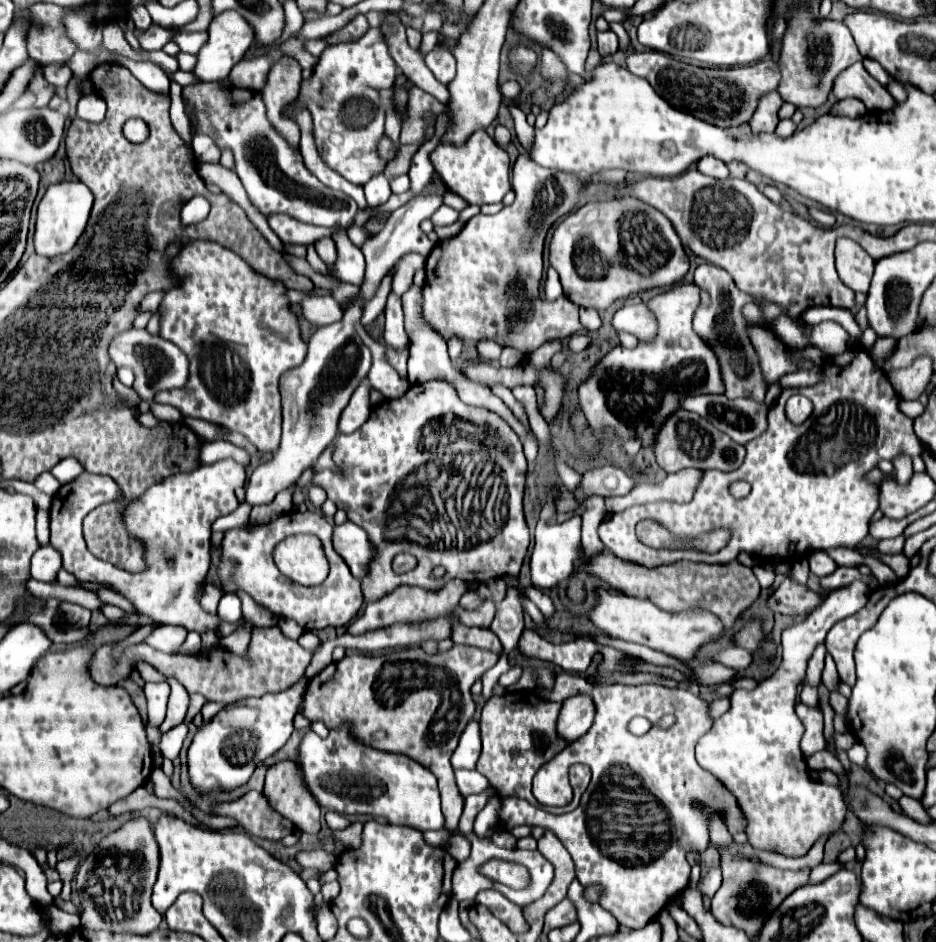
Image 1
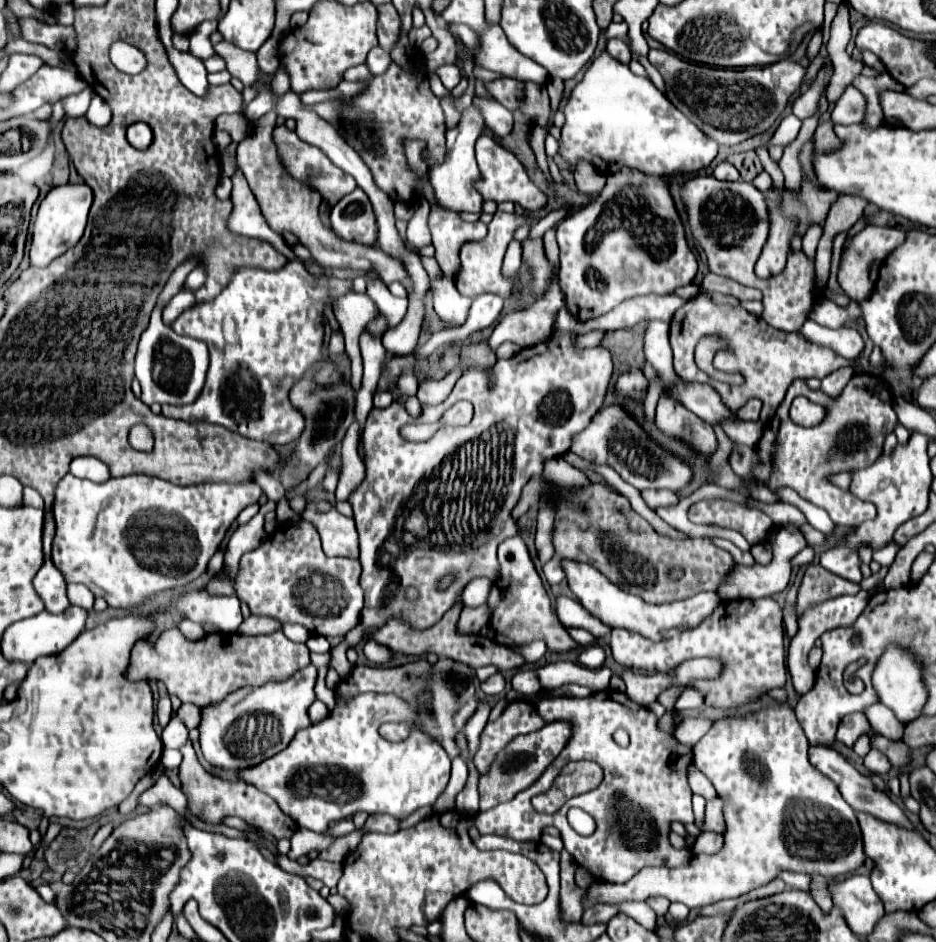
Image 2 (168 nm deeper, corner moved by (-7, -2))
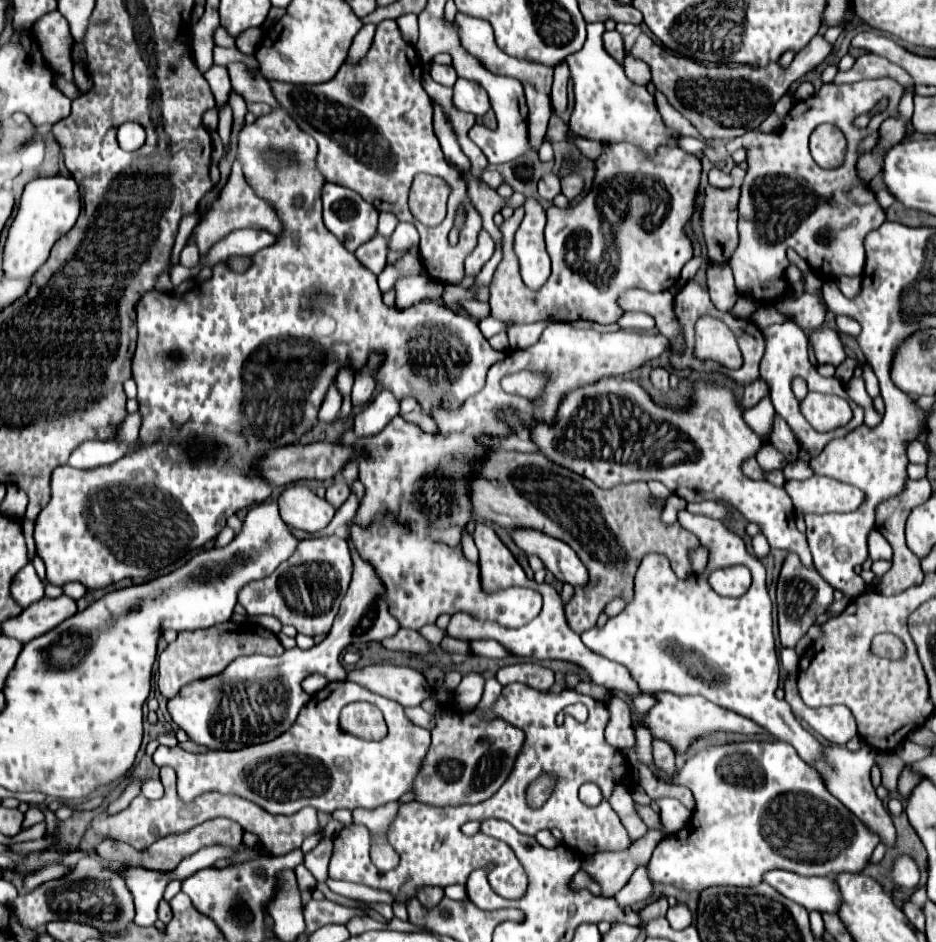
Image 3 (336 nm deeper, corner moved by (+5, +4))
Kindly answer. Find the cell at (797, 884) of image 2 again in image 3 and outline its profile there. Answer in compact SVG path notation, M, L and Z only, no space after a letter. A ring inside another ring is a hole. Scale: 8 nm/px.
M771 870L765 876L767 884L771 884L779 894L791 898L793 902L805 906L809 912L831 912L835 914L839 910L839 890L835 888L835 882L831 878L819 878L819 876L799 876L787 870Z

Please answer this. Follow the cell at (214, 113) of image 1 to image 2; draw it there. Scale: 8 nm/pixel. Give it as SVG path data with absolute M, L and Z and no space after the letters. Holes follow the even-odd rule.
M355 188L345 196L345 202L335 204L335 216L331 216L333 228L343 240L375 244L377 242L377 224L373 216L371 202L367 194Z

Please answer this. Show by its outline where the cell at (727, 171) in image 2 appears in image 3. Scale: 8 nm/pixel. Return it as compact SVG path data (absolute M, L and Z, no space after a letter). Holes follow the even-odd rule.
M713 168L709 172L709 184L715 186L715 188L731 188L733 186L733 178L729 174L723 174L721 170Z

